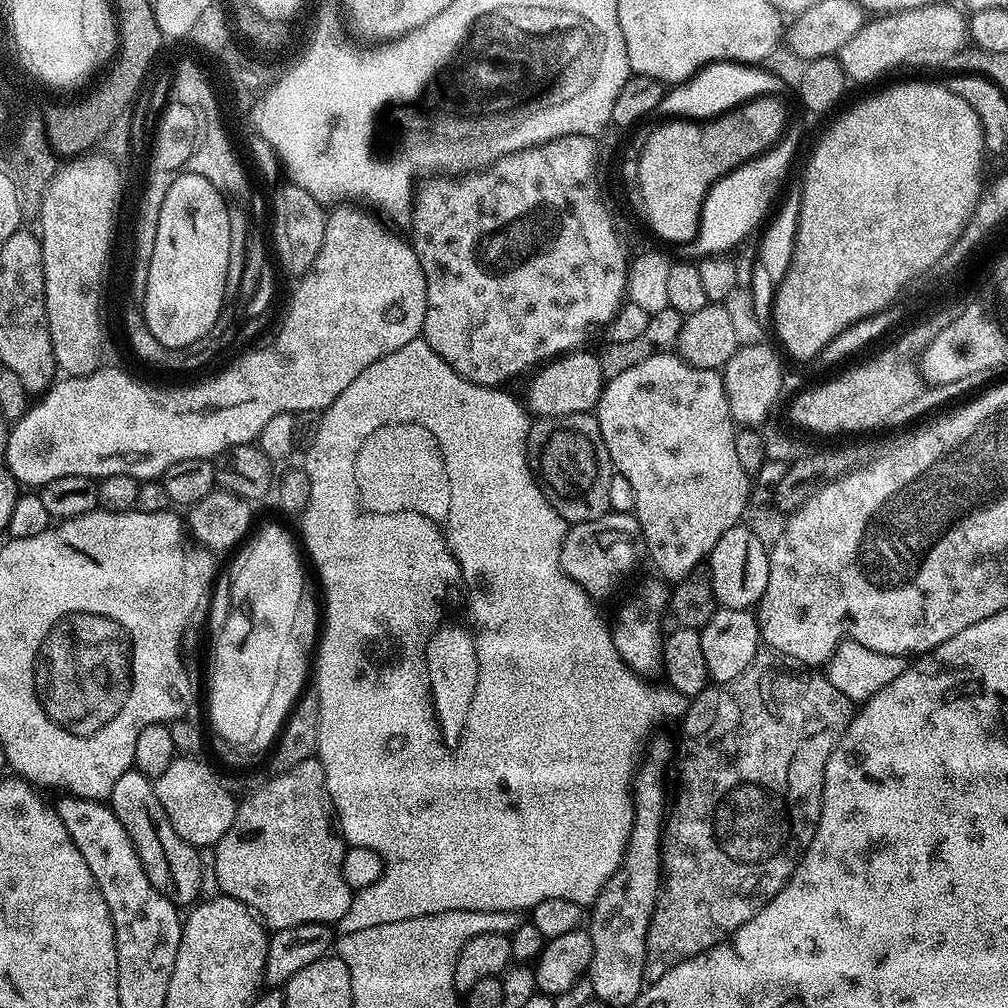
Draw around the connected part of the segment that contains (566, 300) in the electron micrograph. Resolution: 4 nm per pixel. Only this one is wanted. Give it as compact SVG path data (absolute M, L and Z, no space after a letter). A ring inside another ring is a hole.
M577 136L556 137L532 148L501 155L479 174L440 174L436 176L437 180L428 180L420 189L415 189L410 204L410 243L418 254L418 262L426 278L426 318L422 339L428 343L430 350L434 350L434 354L438 354L438 358L442 358L442 362L446 362L446 366L450 366L450 370L454 370L464 380L494 388L503 385L503 380L526 371L531 364L540 366L561 354L579 349L588 331L607 326L621 304L625 303L630 260L627 255L624 257L625 245L621 239L612 239L608 219L605 219L600 204L597 204L589 165L590 149L591 144Z

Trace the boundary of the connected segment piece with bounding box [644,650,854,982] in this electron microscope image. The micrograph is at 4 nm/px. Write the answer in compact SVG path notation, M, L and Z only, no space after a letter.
M771 651L757 652L756 659L738 679L725 684L713 683L703 688L697 696L691 697L688 710L682 717L684 761L680 764L680 793L676 796L676 805L673 808L671 805L662 829L660 841L662 891L648 923L648 949L644 959L645 981L651 982L662 978L662 974L666 974L676 964L703 952L709 952L717 944L725 943L746 922L750 922L750 918L754 918L758 910L762 910L765 904L769 904L780 893L782 886L792 877L796 862L802 855L802 849L814 838L816 823L820 820L822 810L826 762L830 762L830 754L836 749L836 743L843 738L845 730L850 726L854 715L854 701L846 698L842 690L831 684L823 671L797 670L795 667L776 668L775 659L777 660L777 657Z

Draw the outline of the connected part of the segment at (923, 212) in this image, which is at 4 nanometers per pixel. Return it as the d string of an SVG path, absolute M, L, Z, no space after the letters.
M916 80L913 84L896 84L893 88L885 87L879 99L864 103L856 108L847 119L841 120L820 145L820 151L811 149L808 169L804 172L804 188L799 189L800 213L798 214L798 228L794 252L786 274L776 291L776 300L772 303L772 324L784 343L784 348L796 360L808 360L816 356L835 336L843 334L844 330L866 317L873 317L881 311L910 281L933 268L943 255L947 253L954 242L962 234L968 224L968 219L976 211L980 202L982 187L980 188L980 171L984 168L984 128L980 125L978 114L958 94L951 92L947 86L941 84L923 84Z

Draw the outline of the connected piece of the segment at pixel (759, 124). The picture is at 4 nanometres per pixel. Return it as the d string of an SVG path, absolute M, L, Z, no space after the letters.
M775 95L757 96L737 108L731 108L721 116L707 120L694 121L687 118L676 118L671 122L661 123L650 135L645 149L640 154L638 166L638 182L640 183L641 202L644 203L644 215L647 227L652 227L664 240L672 244L684 244L695 240L700 230L700 215L704 209L704 199L711 188L724 176L728 176L735 168L756 157L764 155L777 140L785 135L784 104Z

